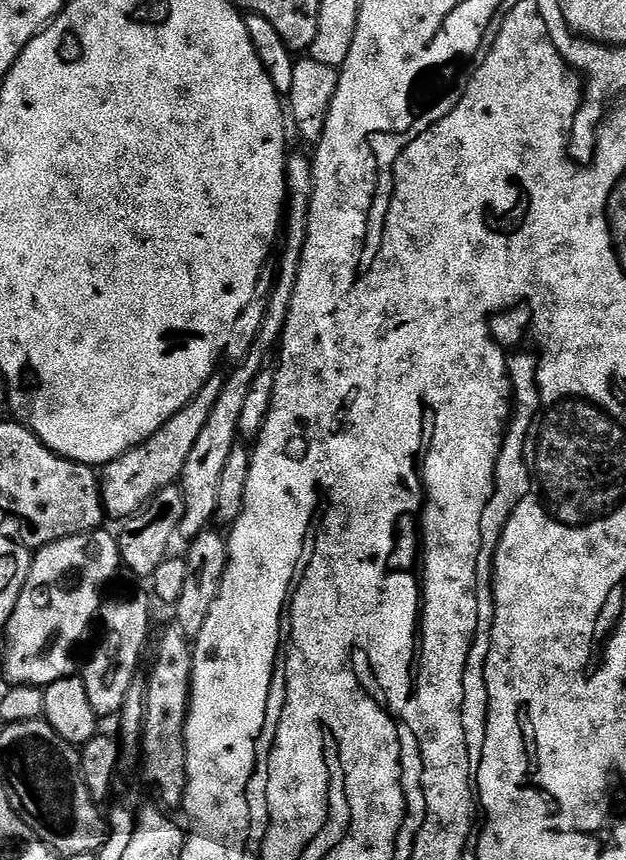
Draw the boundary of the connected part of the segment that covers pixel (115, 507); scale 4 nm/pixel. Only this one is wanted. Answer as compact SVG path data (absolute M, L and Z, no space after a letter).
M217 374L211 376L198 390L198 394L181 412L174 414L158 434L154 434L137 448L114 458L103 465L100 482L100 496L104 499L104 510L109 517L127 518L139 512L157 492L173 487L179 481L182 470L186 466L186 458L190 458L190 450L194 450L194 442L202 435L202 429L210 418L210 410L214 410L214 402L218 402L218 394L222 394L225 377Z

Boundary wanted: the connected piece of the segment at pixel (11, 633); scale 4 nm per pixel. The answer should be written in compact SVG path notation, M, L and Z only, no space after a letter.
M104 531L83 532L47 544L45 548L35 549L26 586L22 586L22 594L14 606L14 614L6 625L8 641L4 644L4 676L9 680L9 685L28 684L32 688L45 689L48 685L73 675L72 647L87 634L92 620L94 624L97 619L102 603L100 587L122 568L120 541L113 533L111 536Z

